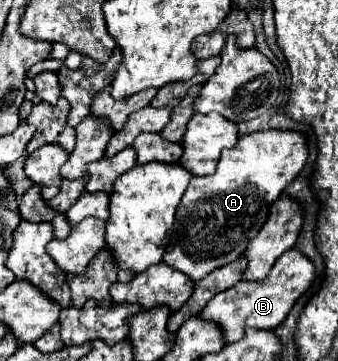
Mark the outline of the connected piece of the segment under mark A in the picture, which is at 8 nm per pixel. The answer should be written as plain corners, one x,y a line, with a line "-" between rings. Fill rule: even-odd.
258,131
238,139
232,149
226,149
220,155
218,167
214,175
208,177
192,177
190,185
182,197
180,209
176,211
174,229
170,233
170,241
166,245
162,263
168,267
186,273
194,283
206,277
210,271
236,261
244,251
248,241
262,229
270,205
282,195
286,185
302,171
308,157
306,139
302,133
296,131

